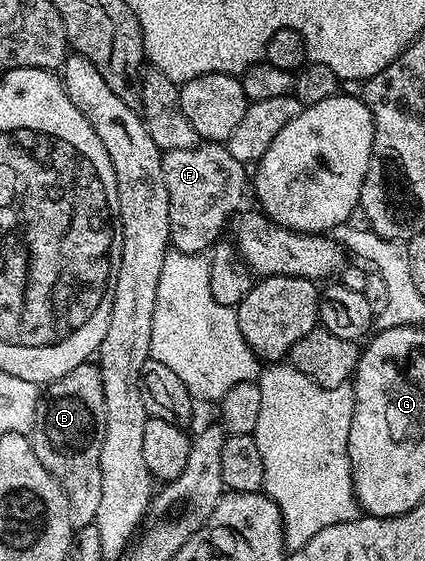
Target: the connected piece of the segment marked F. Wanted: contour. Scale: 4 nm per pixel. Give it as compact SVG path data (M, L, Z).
M203 141L192 148L163 153L162 171L164 188L168 188L170 246L173 249L185 254L202 254L219 241L218 233L226 217L230 213L233 215L243 205L242 193L248 190L246 170L244 163L236 160L236 156L232 156L232 152L228 152L221 142Z

